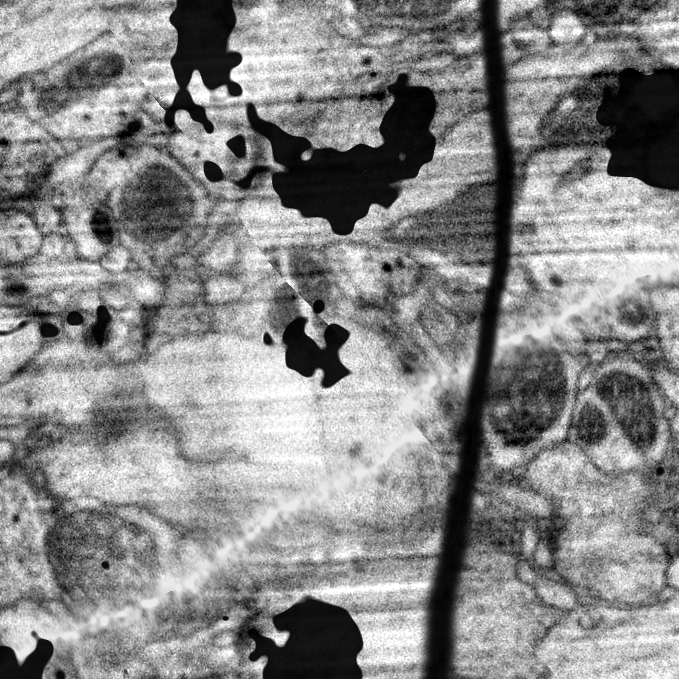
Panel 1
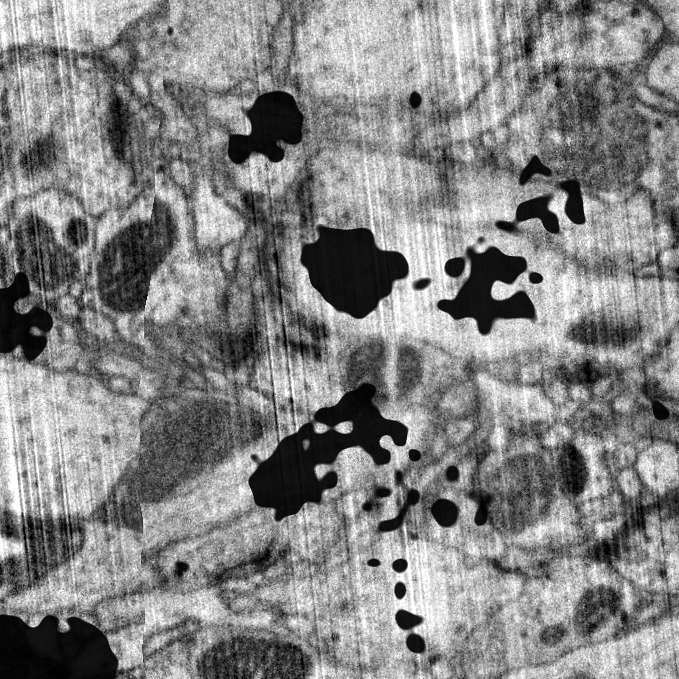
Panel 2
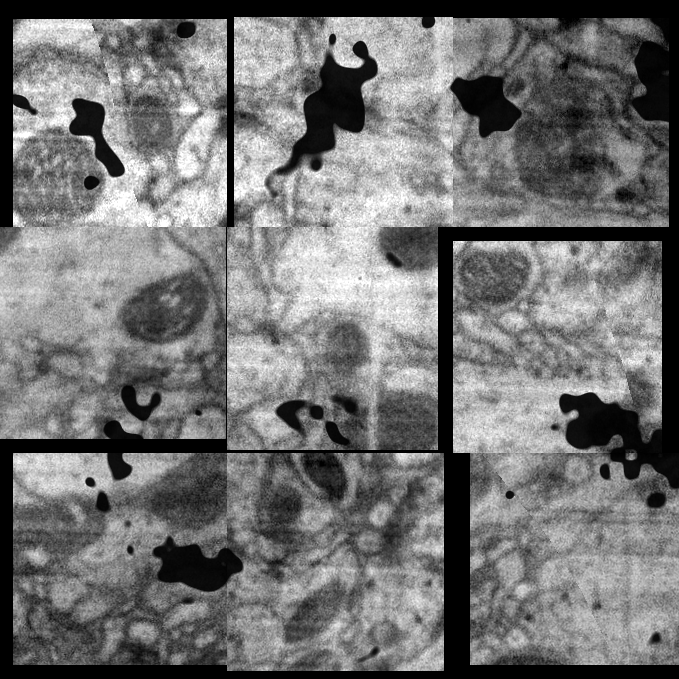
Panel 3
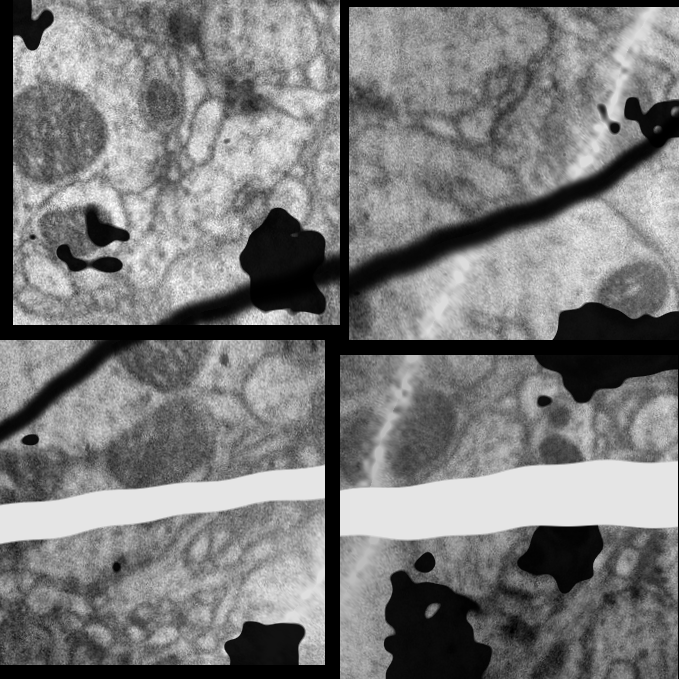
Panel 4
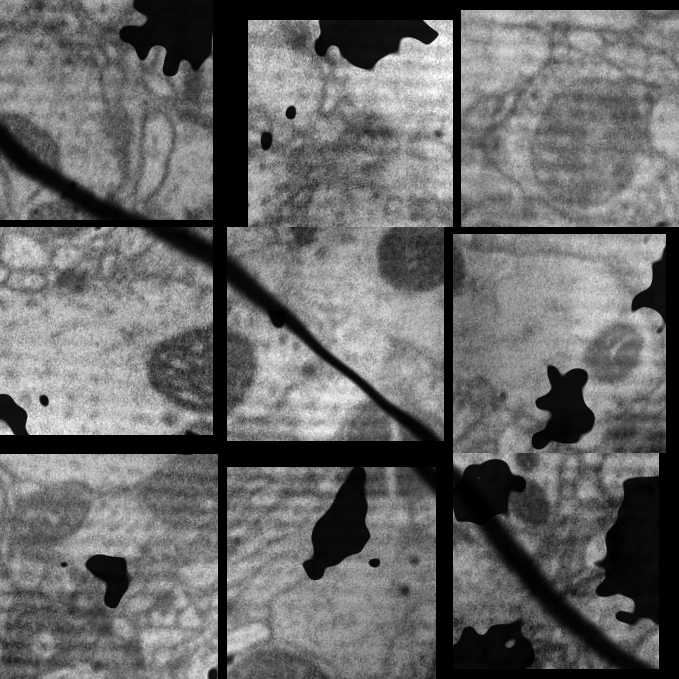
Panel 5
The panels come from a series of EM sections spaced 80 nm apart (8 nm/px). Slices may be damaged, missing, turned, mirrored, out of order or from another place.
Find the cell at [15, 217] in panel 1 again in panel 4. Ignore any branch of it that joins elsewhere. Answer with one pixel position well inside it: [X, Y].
[669, 416]

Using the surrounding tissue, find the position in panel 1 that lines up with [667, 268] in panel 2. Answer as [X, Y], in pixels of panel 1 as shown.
[20, 436]

